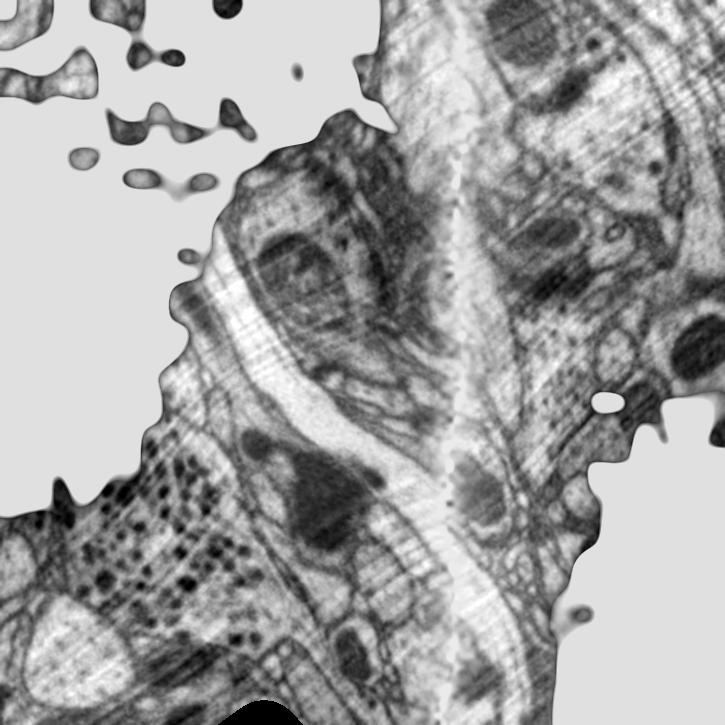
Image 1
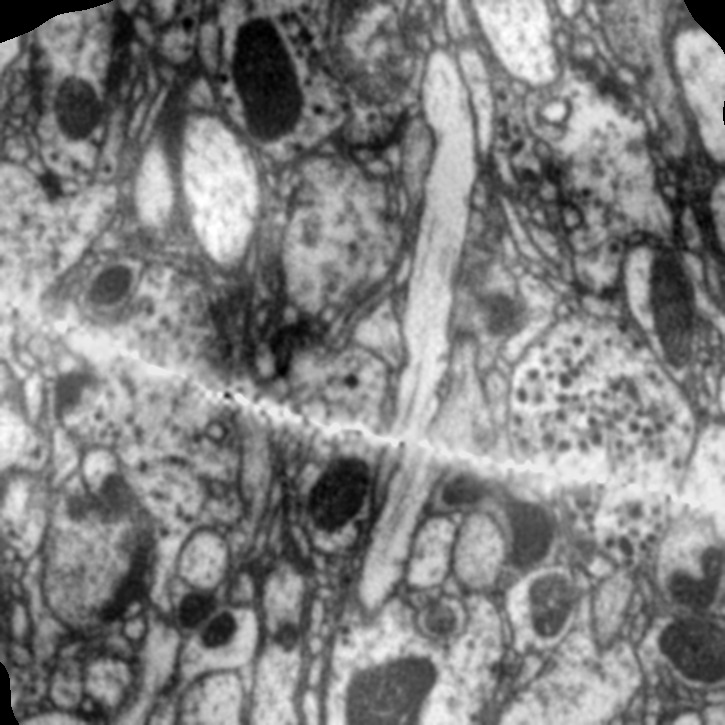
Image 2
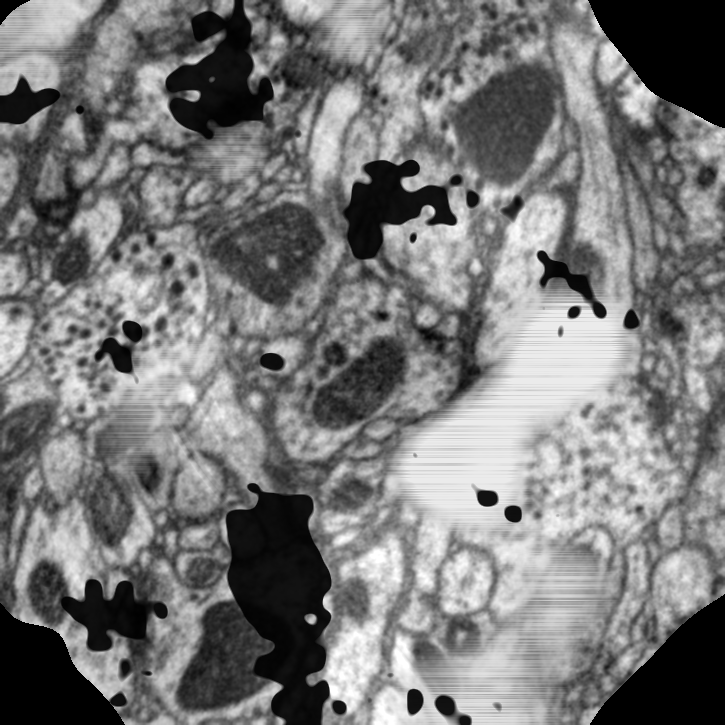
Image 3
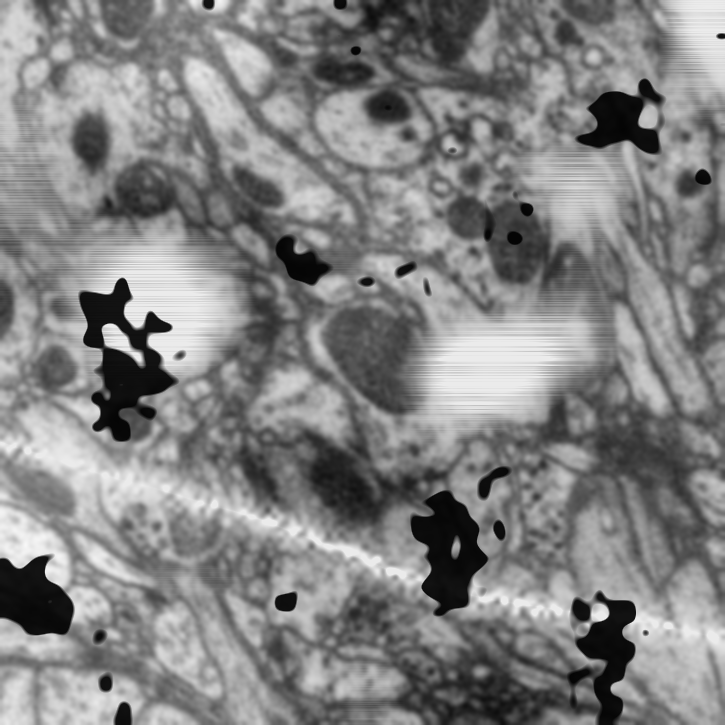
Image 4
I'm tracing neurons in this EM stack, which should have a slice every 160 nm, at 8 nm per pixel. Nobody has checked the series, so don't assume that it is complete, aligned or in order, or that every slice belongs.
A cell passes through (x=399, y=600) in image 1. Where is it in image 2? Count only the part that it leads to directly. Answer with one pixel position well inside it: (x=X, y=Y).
(x=480, y=550)

